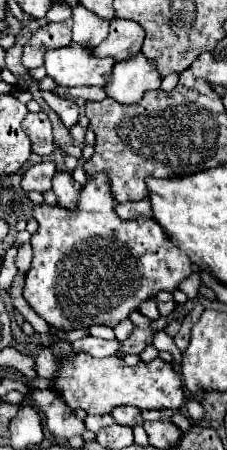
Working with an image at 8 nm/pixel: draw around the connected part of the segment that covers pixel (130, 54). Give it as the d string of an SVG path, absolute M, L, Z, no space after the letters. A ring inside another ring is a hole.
M110 20L110 34L108 38L92 48L94 56L112 56L116 62L136 58L144 42L144 30L138 22L132 20Z

